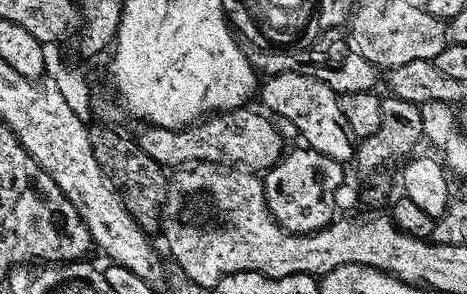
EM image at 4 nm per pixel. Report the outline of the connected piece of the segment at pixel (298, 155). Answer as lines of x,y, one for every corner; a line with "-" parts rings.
301,148
283,153
283,156
275,166
265,171
262,178
264,188
264,200
268,204
268,212
288,232
293,234
316,234
319,230
335,221
334,205
338,202
338,189
342,186
343,163
332,160
320,152
309,148

